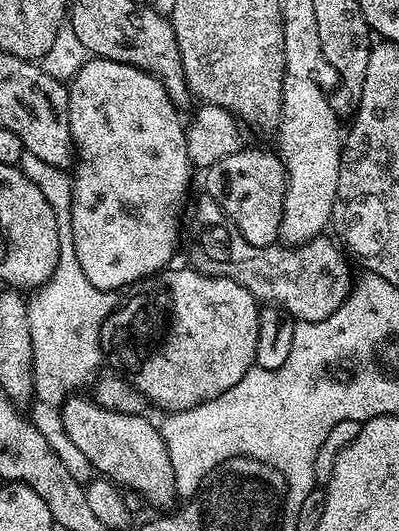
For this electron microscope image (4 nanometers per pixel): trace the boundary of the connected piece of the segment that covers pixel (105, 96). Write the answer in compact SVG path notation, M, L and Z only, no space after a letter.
M88 58L87 63L81 68L74 79L70 80L69 90L69 129L71 130L71 142L74 143L77 152L77 162L74 164L73 186L71 188L71 236L77 253L77 261L81 265L81 273L93 285L102 291L122 292L122 287L130 283L138 284L148 277L164 270L179 243L179 214L183 211L183 202L187 199L187 190L191 187L191 171L193 164L187 156L187 133L184 120L179 120L180 108L171 102L165 85L155 75L143 71L140 67L134 67L128 63L118 63L108 59Z

